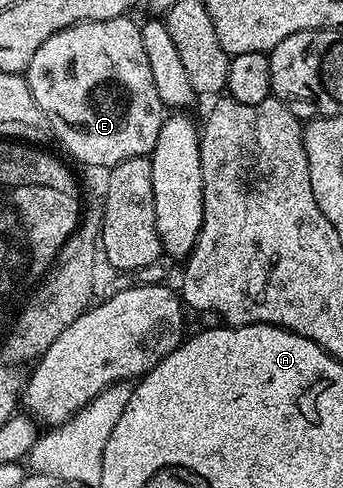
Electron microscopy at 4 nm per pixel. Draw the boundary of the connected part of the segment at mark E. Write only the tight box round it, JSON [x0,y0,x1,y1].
[24,16,164,167]

